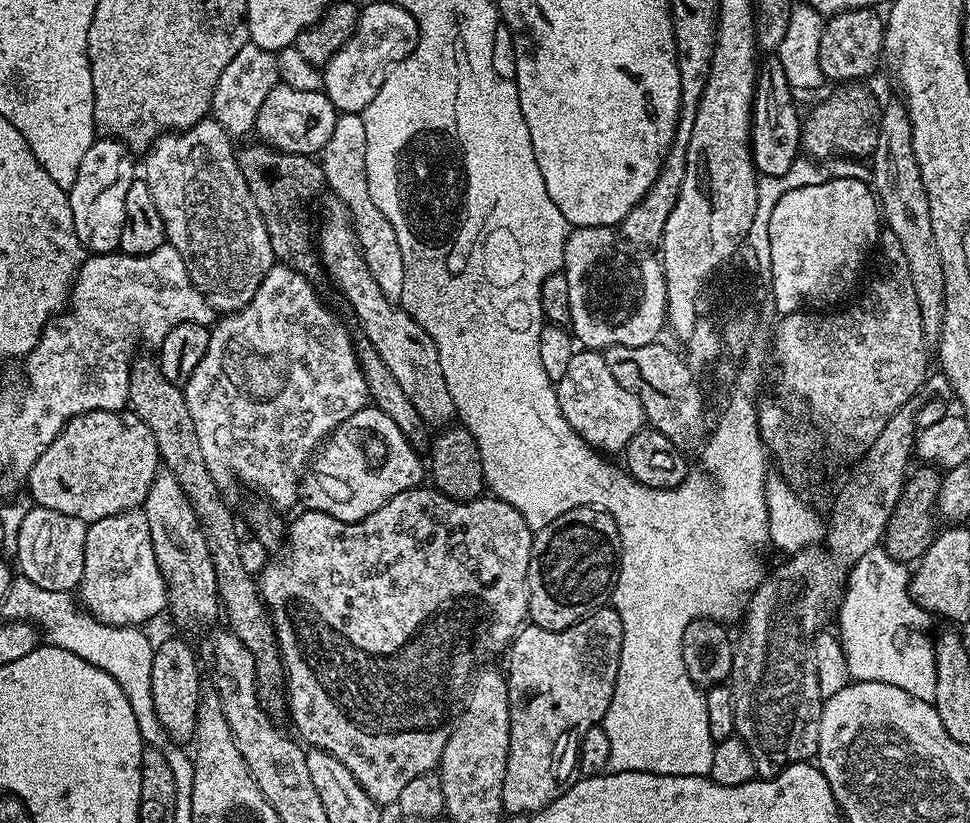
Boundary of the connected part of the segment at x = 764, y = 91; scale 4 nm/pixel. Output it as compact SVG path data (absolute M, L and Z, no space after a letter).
M778 58L763 61L756 78L756 99L752 102L752 161L761 177L784 176L796 164L796 155L802 152L802 112L796 109L792 101L794 90L782 70L782 62Z

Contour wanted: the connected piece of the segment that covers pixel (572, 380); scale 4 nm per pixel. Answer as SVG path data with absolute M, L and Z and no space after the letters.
M576 351L574 358L570 358L570 366L566 370L566 374L562 374L562 378L556 384L556 393L558 394L558 406L562 406L562 414L566 418L566 422L570 422L572 429L601 453L623 453L624 448L630 442L630 438L634 438L634 434L638 434L641 428L645 427L643 402L630 391L623 389L614 380L614 376L610 374L604 357L599 351Z

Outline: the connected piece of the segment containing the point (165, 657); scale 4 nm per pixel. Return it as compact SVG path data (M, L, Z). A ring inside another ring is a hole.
M164 640L155 645L150 666L150 686L154 690L154 710L158 710L158 718L162 726L177 742L191 741L196 734L196 715L200 705L202 687L200 688L200 664L196 661L196 652L184 640Z

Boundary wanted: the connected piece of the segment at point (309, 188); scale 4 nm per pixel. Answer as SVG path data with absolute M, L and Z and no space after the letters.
M255 143L246 145L244 149L241 147L236 153L236 161L246 178L246 186L250 186L258 210L267 214L264 221L270 234L273 257L309 278L316 278L316 275L321 275L322 268L314 247L314 228L296 208L304 207L307 200L315 198L319 188L325 187L324 168L311 156L279 152L269 144Z

